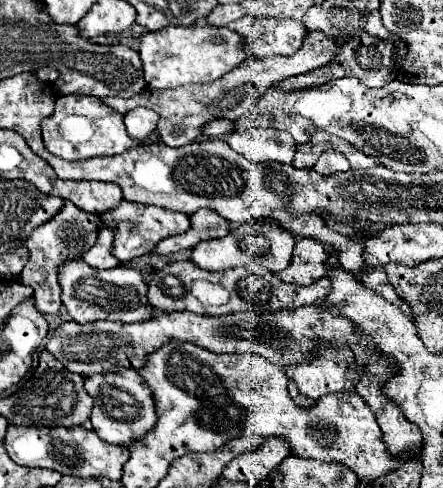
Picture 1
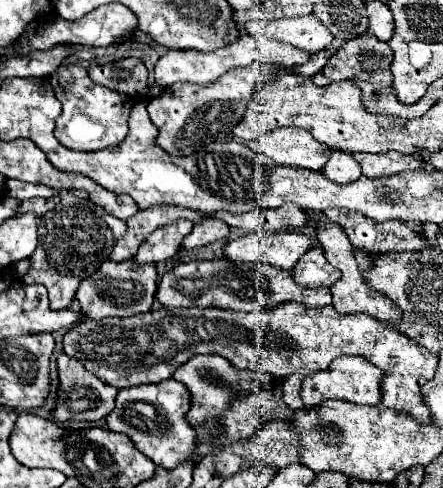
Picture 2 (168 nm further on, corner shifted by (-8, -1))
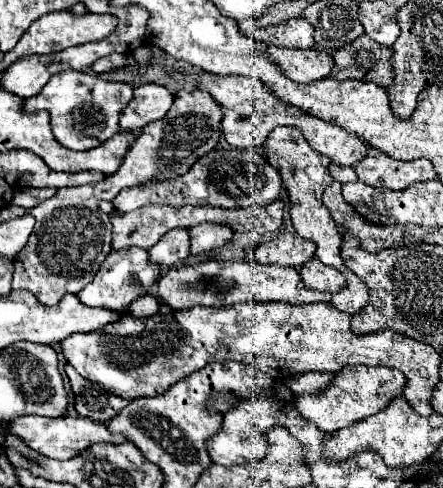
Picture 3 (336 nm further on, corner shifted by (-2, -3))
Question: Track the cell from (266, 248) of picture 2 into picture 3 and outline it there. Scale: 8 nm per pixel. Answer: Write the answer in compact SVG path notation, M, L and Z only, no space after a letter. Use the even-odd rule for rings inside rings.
M282 233L280 237L262 243L254 249L254 261L258 263L274 263L282 267L302 267L316 253L316 245L312 241L302 239L296 233Z

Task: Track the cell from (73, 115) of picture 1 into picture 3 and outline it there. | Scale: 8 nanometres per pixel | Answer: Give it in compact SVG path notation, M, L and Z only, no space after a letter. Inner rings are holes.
M62 71L54 75L52 81L46 83L38 95L24 101L24 111L48 111L56 141L68 149L86 151L98 147L120 131L118 119L130 99L132 87L126 83L104 81L90 73Z

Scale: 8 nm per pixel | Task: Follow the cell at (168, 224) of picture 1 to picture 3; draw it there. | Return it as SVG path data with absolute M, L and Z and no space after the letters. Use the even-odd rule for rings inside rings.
M172 229L158 241L154 247L148 249L150 261L158 265L176 265L190 255L190 237L188 229Z

